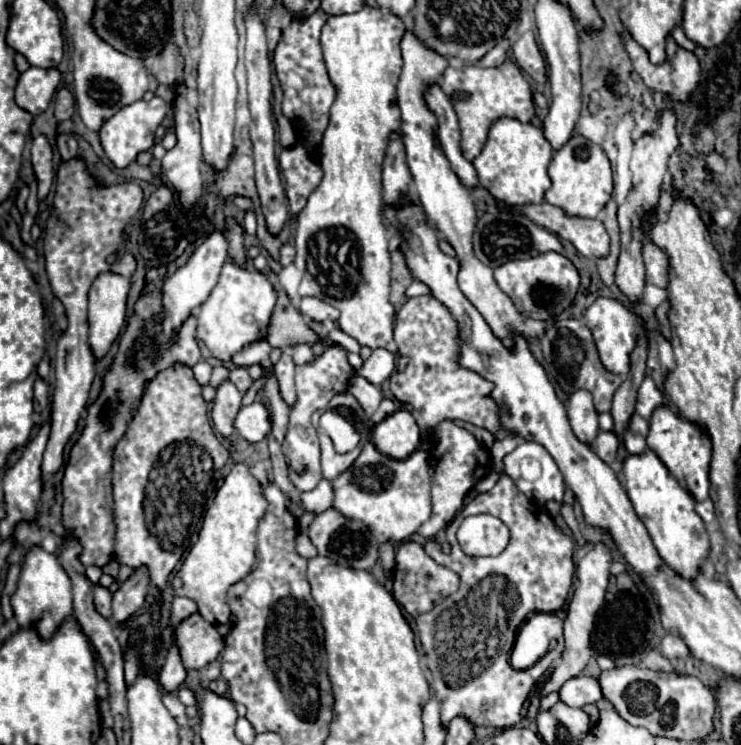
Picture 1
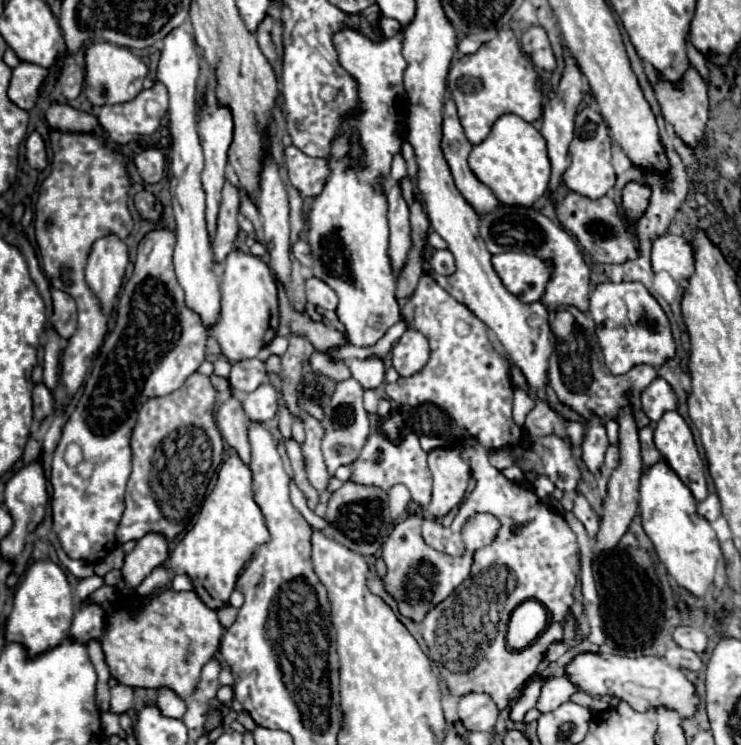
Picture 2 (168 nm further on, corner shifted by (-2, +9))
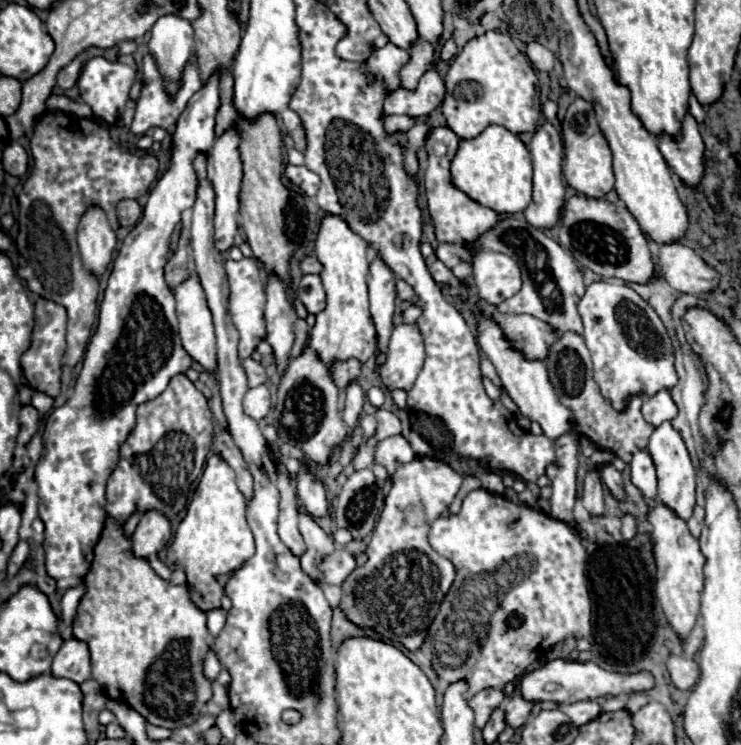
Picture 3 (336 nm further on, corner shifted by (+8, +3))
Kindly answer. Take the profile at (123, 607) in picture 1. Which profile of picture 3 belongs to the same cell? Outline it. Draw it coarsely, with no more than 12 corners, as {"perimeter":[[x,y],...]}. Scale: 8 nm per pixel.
{"perimeter":[[144,514],[132,536],[136,558],[160,552],[170,540],[162,514]]}

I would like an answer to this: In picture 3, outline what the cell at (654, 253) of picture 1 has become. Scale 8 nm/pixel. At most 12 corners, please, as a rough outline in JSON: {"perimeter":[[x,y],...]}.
{"perimeter":[[680,242],[662,244],[658,274],[678,292],[702,294],[720,276]]}

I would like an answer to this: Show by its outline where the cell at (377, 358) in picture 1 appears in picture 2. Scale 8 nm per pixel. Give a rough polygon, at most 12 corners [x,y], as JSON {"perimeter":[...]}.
{"perimeter":[[380,358],[346,360],[352,378],[362,388],[384,384]]}

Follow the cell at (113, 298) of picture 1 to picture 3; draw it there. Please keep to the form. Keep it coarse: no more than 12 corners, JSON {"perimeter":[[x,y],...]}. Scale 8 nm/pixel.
{"perimeter":[[100,208],[78,226],[84,270],[102,276],[112,262],[116,234]]}

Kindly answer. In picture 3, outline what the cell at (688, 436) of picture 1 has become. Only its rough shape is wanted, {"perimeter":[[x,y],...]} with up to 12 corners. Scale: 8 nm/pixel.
{"perimeter":[[670,422],[650,436],[658,500],[688,520],[696,472]]}

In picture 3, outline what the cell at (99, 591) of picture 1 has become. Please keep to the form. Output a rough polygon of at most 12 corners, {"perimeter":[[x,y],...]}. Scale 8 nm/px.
{"perimeter":[[68,638],[52,674],[78,684],[90,678],[88,644]]}

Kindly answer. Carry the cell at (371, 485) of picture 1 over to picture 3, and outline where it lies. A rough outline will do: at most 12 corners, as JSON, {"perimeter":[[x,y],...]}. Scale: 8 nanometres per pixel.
{"perimeter":[[390,436],[374,450],[374,462],[392,478],[416,452],[404,436]]}

